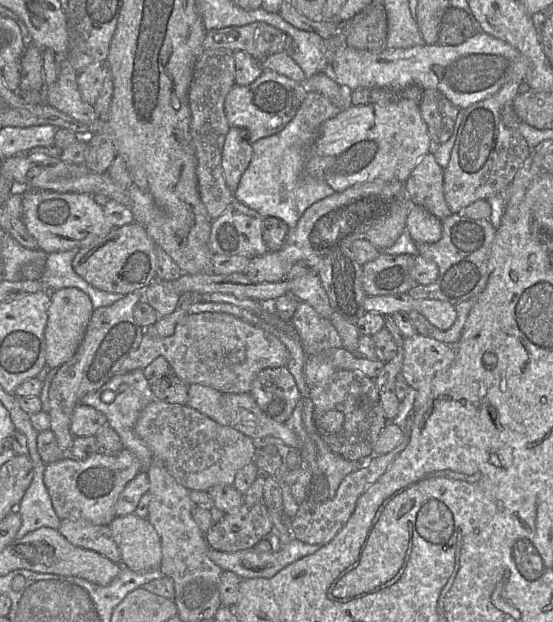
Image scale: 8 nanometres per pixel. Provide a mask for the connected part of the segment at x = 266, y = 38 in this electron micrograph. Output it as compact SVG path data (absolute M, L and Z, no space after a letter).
M255 22L207 31L203 47L204 50L244 51L257 61L262 61L276 53L292 55L294 41L289 35L269 24Z

